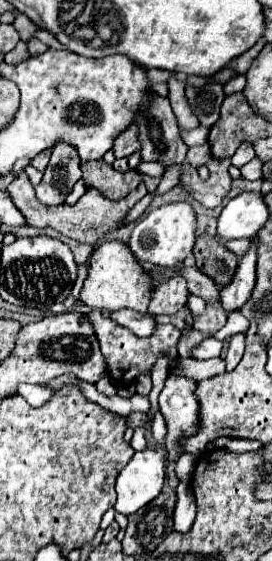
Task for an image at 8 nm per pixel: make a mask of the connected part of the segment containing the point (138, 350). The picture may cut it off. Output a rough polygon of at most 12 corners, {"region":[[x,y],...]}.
{"region":[[97,309],[85,313],[115,383],[177,359],[181,331],[157,325],[149,339]]}

